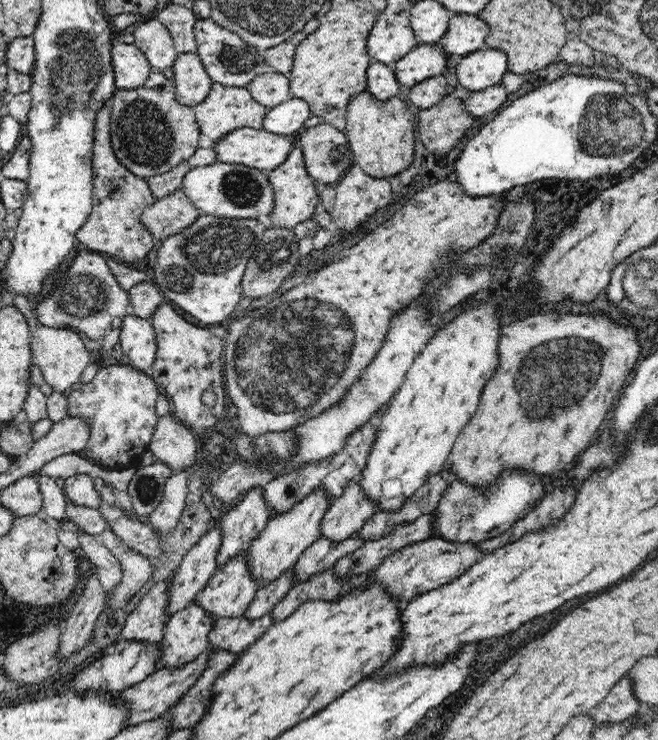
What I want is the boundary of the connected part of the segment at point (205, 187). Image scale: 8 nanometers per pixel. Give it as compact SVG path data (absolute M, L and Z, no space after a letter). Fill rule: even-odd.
M220 161L187 172L181 191L202 214L227 219L260 220L262 217L268 217L274 208L276 197L268 172L245 164Z

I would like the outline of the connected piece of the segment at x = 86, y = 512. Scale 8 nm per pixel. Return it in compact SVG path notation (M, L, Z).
M57 478L56 483L66 497L65 519L72 522L80 531L94 536L103 533L108 528L108 524L99 508L92 508L91 506L84 506L72 500L68 494L65 494L65 480Z

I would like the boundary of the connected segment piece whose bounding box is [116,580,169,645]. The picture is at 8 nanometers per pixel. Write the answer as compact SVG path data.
M168 580L154 585L154 588L140 600L136 609L126 617L123 629L116 636L116 643L142 641L158 645L161 642L164 624L169 619L166 615L168 588Z

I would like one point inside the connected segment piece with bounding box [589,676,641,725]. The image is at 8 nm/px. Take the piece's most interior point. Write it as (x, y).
(620, 703)

